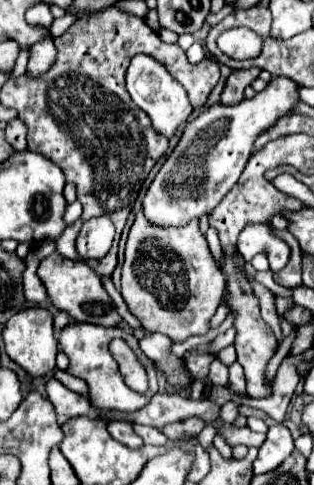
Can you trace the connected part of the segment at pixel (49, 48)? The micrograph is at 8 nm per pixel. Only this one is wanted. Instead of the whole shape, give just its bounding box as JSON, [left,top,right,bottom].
[26,38,58,78]

